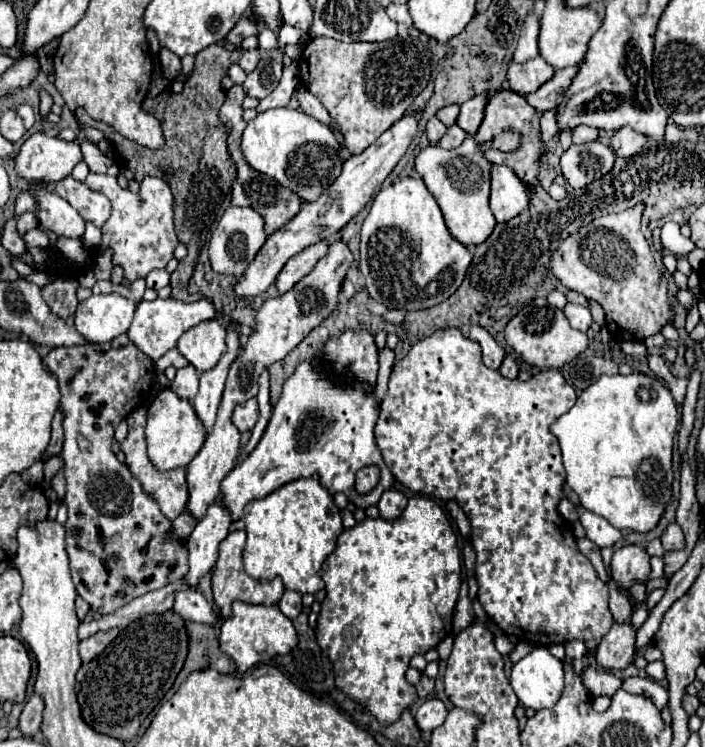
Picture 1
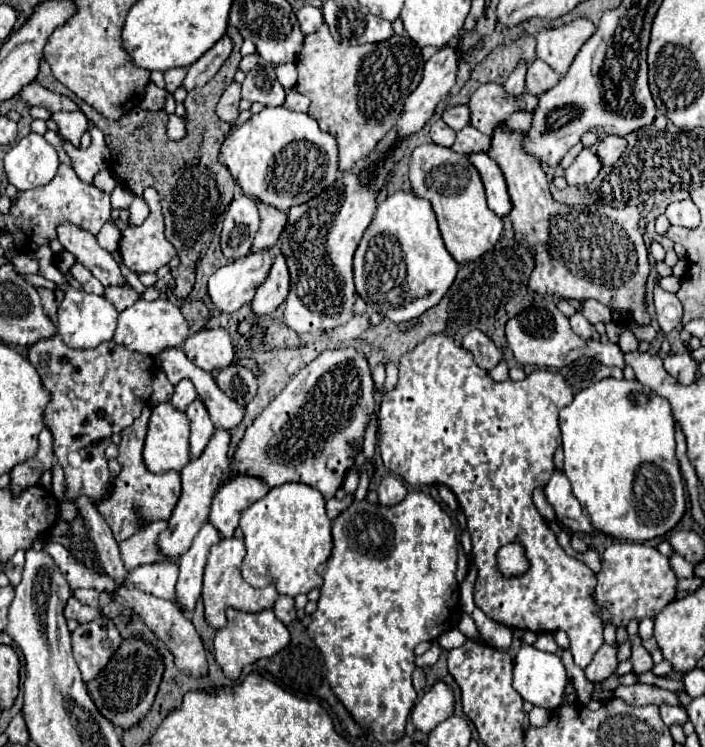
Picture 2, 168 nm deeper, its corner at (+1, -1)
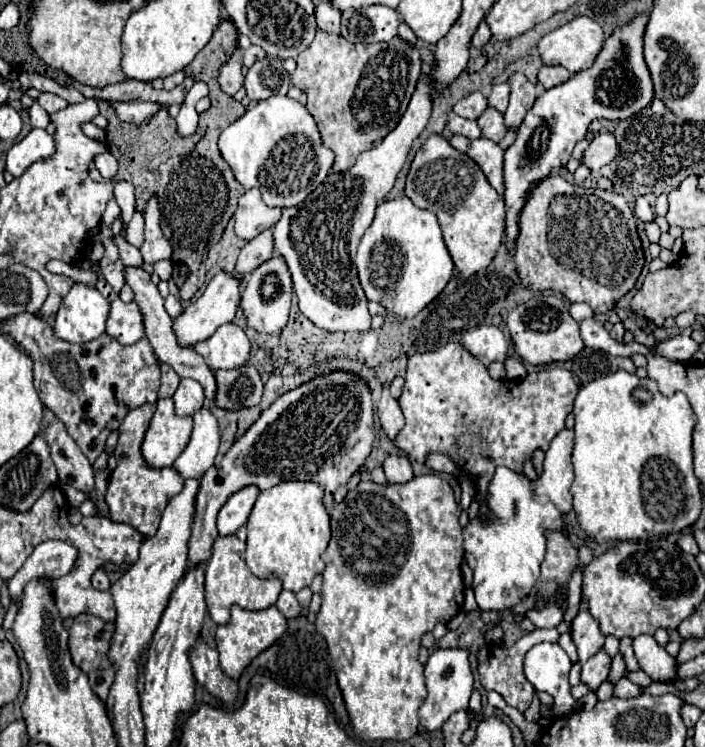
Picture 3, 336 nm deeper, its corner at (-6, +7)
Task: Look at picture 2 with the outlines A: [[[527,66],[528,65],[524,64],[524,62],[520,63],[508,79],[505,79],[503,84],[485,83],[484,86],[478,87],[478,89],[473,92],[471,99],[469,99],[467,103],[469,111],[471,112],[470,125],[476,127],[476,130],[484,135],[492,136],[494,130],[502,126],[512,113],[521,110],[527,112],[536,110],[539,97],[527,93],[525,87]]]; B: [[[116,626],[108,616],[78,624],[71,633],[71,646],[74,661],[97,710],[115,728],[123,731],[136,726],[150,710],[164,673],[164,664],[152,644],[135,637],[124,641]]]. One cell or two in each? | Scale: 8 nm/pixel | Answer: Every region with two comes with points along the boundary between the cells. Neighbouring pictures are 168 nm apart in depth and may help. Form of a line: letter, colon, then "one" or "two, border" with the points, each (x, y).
A: two, border (502, 84), (503, 89), (517, 99), (522, 94), (527, 93)
B: two, border (123, 640), (107, 662), (107, 665), (86, 684)

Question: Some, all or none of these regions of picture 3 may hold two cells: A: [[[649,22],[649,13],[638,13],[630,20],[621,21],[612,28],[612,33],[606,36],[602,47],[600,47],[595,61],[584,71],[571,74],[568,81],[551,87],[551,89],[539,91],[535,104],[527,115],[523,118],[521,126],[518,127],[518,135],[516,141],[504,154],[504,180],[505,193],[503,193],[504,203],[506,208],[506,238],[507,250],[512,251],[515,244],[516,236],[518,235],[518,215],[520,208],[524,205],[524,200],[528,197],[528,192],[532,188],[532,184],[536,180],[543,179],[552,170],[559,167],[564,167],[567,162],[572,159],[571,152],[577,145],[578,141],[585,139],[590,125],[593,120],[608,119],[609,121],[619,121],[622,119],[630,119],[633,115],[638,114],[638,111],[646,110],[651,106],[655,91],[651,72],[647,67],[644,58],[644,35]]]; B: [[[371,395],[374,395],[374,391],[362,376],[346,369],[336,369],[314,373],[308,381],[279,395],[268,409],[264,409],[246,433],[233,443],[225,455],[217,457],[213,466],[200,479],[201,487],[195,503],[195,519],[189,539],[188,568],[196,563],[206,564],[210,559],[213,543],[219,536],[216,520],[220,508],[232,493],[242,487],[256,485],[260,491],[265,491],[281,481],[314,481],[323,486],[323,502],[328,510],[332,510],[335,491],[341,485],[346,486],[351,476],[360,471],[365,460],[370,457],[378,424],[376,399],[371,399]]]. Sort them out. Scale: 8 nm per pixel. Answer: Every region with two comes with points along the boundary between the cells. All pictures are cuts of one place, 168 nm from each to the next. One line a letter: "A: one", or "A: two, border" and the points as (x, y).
A: one
B: one

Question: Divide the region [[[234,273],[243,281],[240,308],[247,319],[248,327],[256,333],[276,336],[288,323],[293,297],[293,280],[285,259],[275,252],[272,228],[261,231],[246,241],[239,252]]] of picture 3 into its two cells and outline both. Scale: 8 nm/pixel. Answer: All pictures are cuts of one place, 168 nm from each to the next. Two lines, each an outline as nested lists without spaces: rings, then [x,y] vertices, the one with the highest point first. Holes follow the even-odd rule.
[[[272,228],[261,231],[253,239],[246,241],[239,252],[234,273],[239,280],[248,280],[249,274],[261,263],[271,259],[275,252]]]
[[[276,252],[271,259],[261,263],[259,267],[249,274],[248,280],[243,281],[240,308],[247,319],[248,327],[256,333],[271,334],[276,336],[288,323],[289,309],[293,297],[293,280],[285,259]]]

